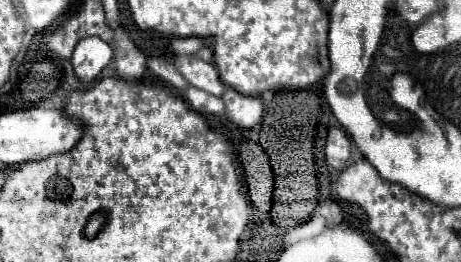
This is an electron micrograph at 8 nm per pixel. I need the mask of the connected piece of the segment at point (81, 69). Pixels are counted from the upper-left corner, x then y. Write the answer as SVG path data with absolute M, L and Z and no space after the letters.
M83 38L73 52L71 64L73 64L73 72L75 76L85 82L91 84L111 62L111 46L107 46L101 38Z

